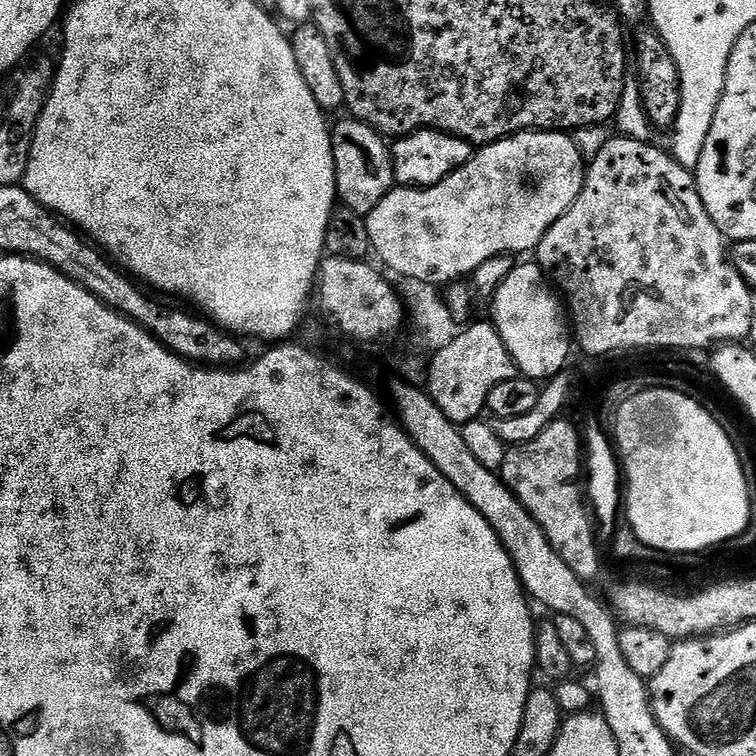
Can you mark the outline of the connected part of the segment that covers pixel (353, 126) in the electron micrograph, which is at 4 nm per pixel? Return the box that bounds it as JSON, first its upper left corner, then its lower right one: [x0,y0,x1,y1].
[330,118,396,217]

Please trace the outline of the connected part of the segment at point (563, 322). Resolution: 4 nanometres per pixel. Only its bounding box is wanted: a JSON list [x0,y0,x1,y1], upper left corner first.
[490,263,574,382]

